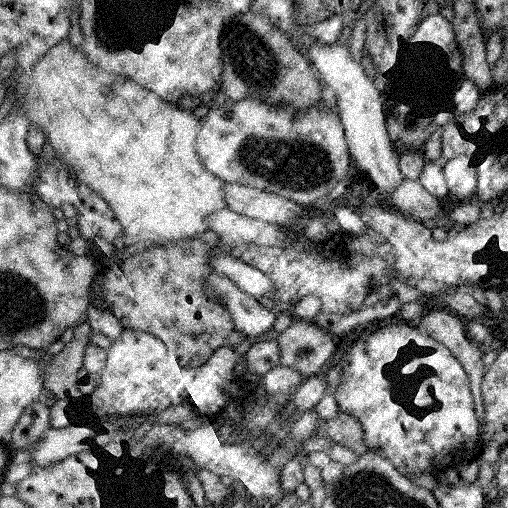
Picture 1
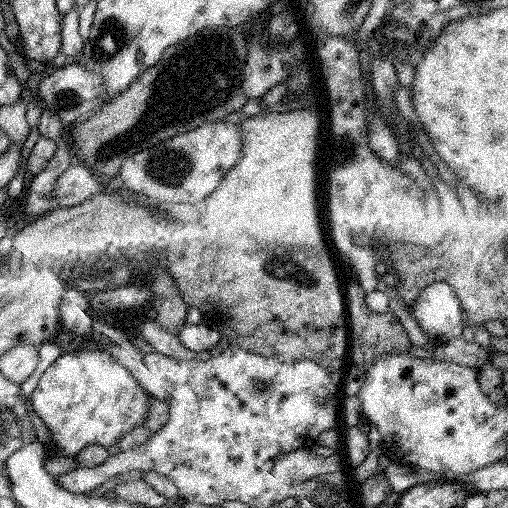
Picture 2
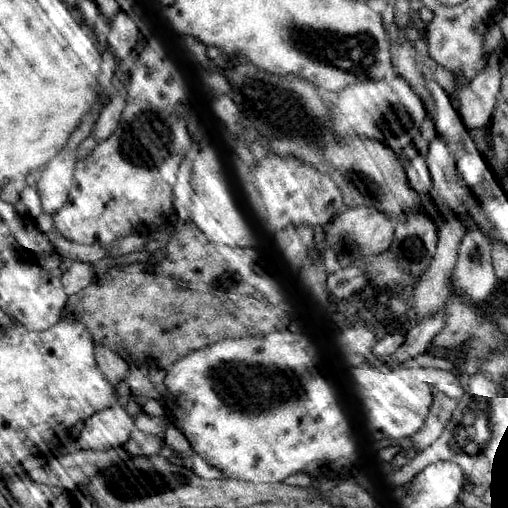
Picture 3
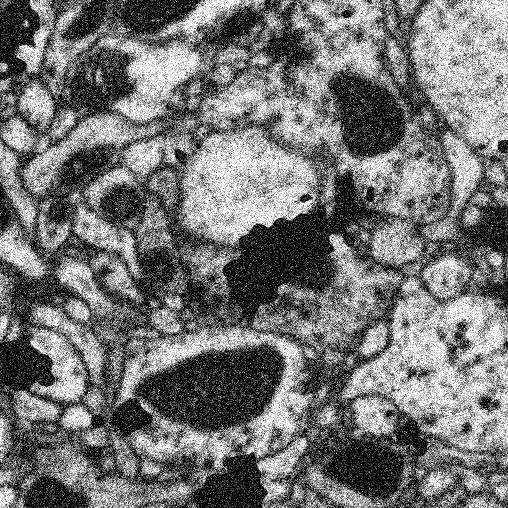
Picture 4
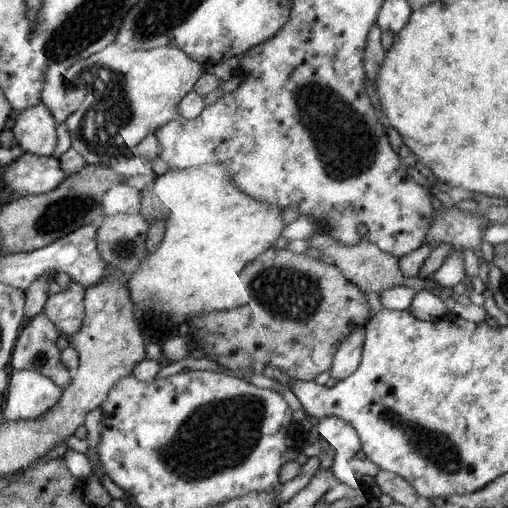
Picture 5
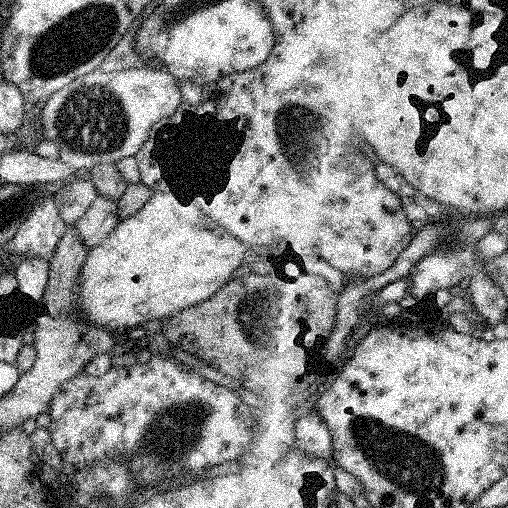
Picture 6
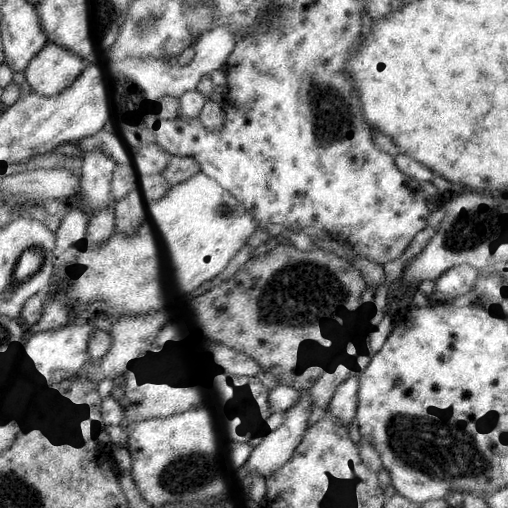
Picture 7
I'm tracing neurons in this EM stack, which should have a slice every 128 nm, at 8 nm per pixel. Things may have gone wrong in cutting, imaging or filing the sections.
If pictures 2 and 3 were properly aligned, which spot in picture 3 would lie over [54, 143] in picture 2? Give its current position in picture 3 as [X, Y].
[408, 174]

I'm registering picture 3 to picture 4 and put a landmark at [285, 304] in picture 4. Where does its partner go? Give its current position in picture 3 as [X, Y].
[210, 313]

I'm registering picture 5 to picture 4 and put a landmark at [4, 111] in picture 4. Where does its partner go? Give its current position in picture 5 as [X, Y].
[7, 149]

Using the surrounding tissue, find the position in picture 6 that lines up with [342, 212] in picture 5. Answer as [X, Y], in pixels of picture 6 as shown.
[326, 221]

